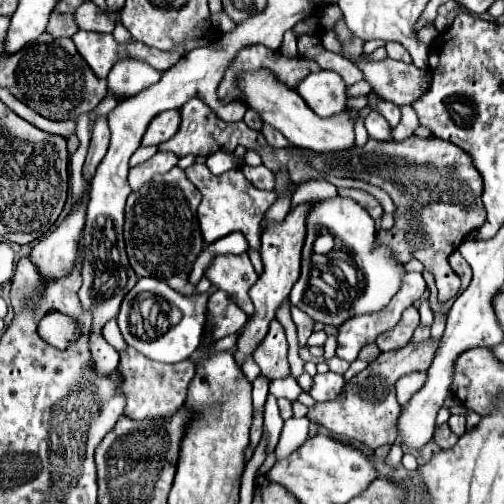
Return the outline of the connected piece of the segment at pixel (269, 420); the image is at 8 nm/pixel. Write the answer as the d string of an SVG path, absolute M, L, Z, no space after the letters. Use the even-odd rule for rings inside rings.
M268 395L266 407L264 407L264 435L268 435L268 455L276 449L276 443L280 439L280 431L282 431L282 417L278 411L278 403L274 395Z

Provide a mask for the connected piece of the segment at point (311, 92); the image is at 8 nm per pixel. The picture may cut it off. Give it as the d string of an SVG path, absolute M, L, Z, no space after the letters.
M334 71L308 73L296 91L320 117L330 117L346 109L346 85Z

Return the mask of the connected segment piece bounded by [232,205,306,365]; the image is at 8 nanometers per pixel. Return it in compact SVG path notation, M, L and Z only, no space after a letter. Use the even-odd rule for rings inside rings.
M300 205L298 209L290 211L282 223L270 225L264 231L264 237L262 237L264 273L258 277L258 281L250 289L250 299L254 303L254 315L250 315L248 323L240 331L236 349L232 351L238 365L242 365L256 351L256 347L264 341L264 337L270 329L270 321L276 317L276 311L280 309L284 299L290 297L292 285L300 277L300 251L304 245L304 237L306 237L306 205Z

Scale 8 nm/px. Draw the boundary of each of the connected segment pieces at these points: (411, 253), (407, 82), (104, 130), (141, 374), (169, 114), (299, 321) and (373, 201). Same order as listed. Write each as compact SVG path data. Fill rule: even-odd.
M412 135L410 139L404 139L402 143L398 143L398 141L378 143L378 141L370 139L364 147L352 147L350 151L340 151L334 155L314 153L312 159L314 159L314 165L326 173L332 173L336 177L362 179L362 181L368 181L368 183L378 185L384 191L388 191L388 195L392 197L392 201L398 207L398 215L396 215L396 223L390 231L378 233L378 243L390 247L394 253L394 259L398 259L402 263L408 263L410 259L418 259L424 265L424 269L434 275L440 301L448 301L450 297L458 295L460 279L454 275L454 271L450 269L446 259L452 251L458 249L458 245L472 231L480 229L486 221L486 211L484 211L484 205L480 199L482 197L482 177L476 171L476 167L472 165L472 159L468 153L464 153L460 147L456 147L444 139L438 139L438 137L422 139L422 137Z
M364 55L354 57L352 63L364 73L364 79L370 83L372 91L396 105L412 105L430 87L430 75L426 71L418 71L412 63L406 65L390 57L370 61L364 59Z
M98 115L94 121L94 131L92 131L92 141L90 141L90 149L88 149L88 157L84 163L84 177L92 179L94 171L98 167L98 163L104 159L106 151L110 145L110 127L108 127L108 117L106 115Z
M128 347L120 353L120 365L118 371L124 375L122 381L122 393L126 395L126 415L132 419L156 419L156 417L170 417L176 409L180 409L186 401L188 385L196 375L196 365L190 361L180 361L174 365L158 363L142 353L134 351L134 347Z
M162 111L158 113L144 137L142 137L142 147L148 147L148 145L160 145L164 141L168 141L176 131L178 131L178 123L180 123L180 111Z
M292 307L292 319L294 319L296 329L298 329L298 345L304 347L304 345L306 345L306 339L308 339L310 333L312 333L312 325L314 325L314 321L312 321L306 313L298 311L296 307Z
M338 189L338 195L352 197L354 201L358 201L358 203L360 203L360 205L362 205L370 215L372 215L372 219L380 219L382 213L384 213L380 201L378 201L374 195L362 191L362 189Z

